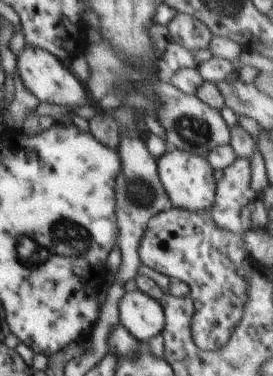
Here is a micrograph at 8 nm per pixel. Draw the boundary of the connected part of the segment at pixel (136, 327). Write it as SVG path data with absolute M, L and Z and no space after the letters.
M138 289L126 291L119 303L121 324L144 344L164 329L165 313L160 302Z

